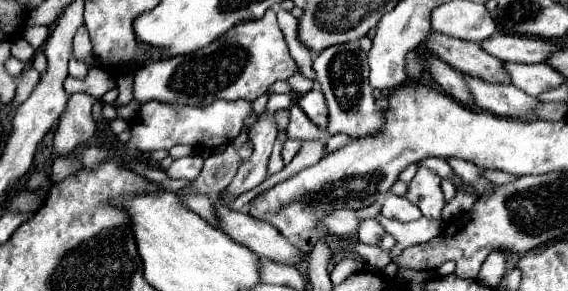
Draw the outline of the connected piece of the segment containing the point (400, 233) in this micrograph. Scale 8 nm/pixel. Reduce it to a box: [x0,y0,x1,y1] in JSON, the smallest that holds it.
[377,215,443,261]

